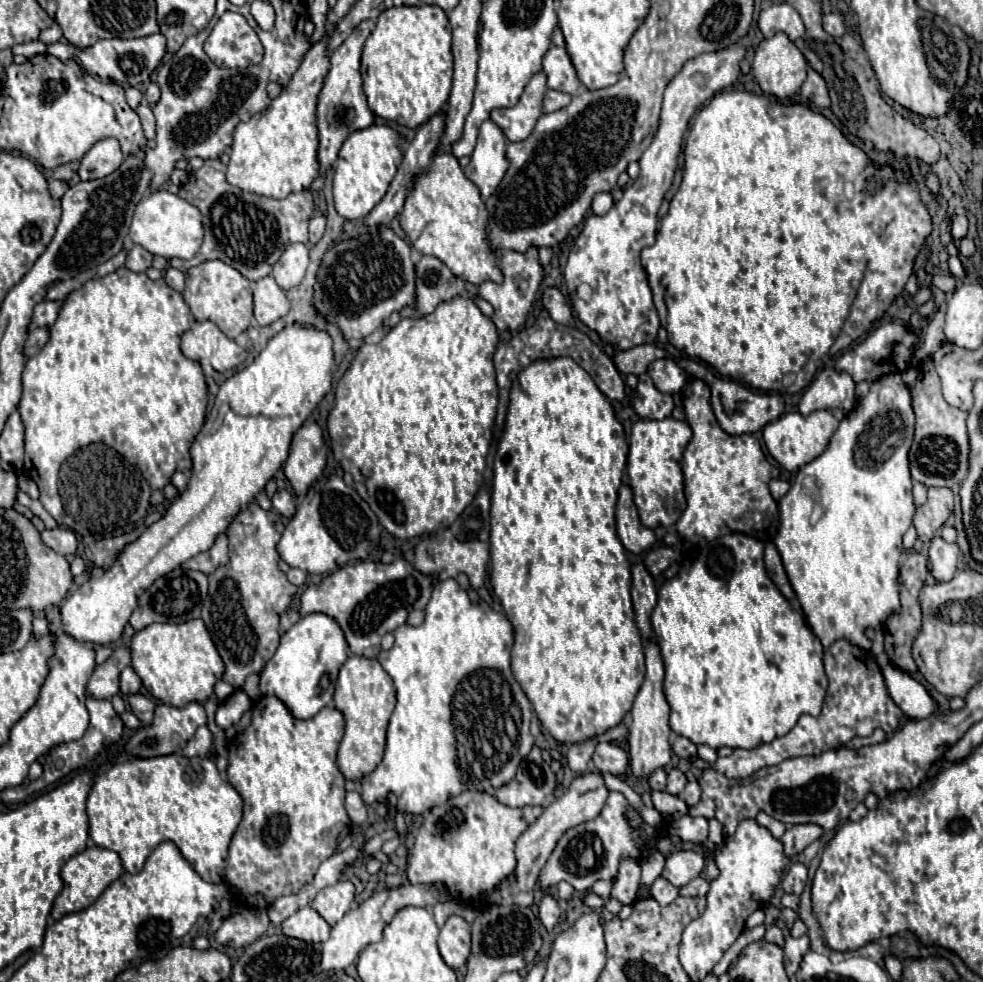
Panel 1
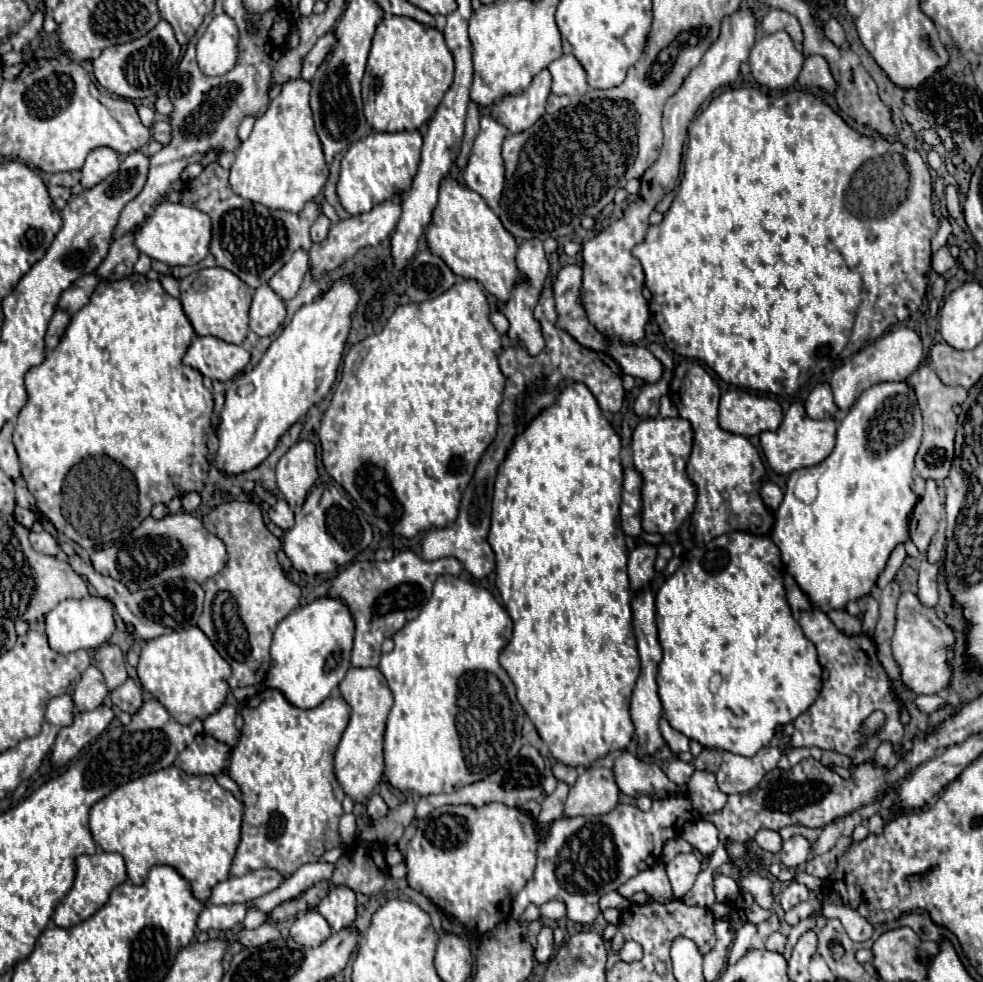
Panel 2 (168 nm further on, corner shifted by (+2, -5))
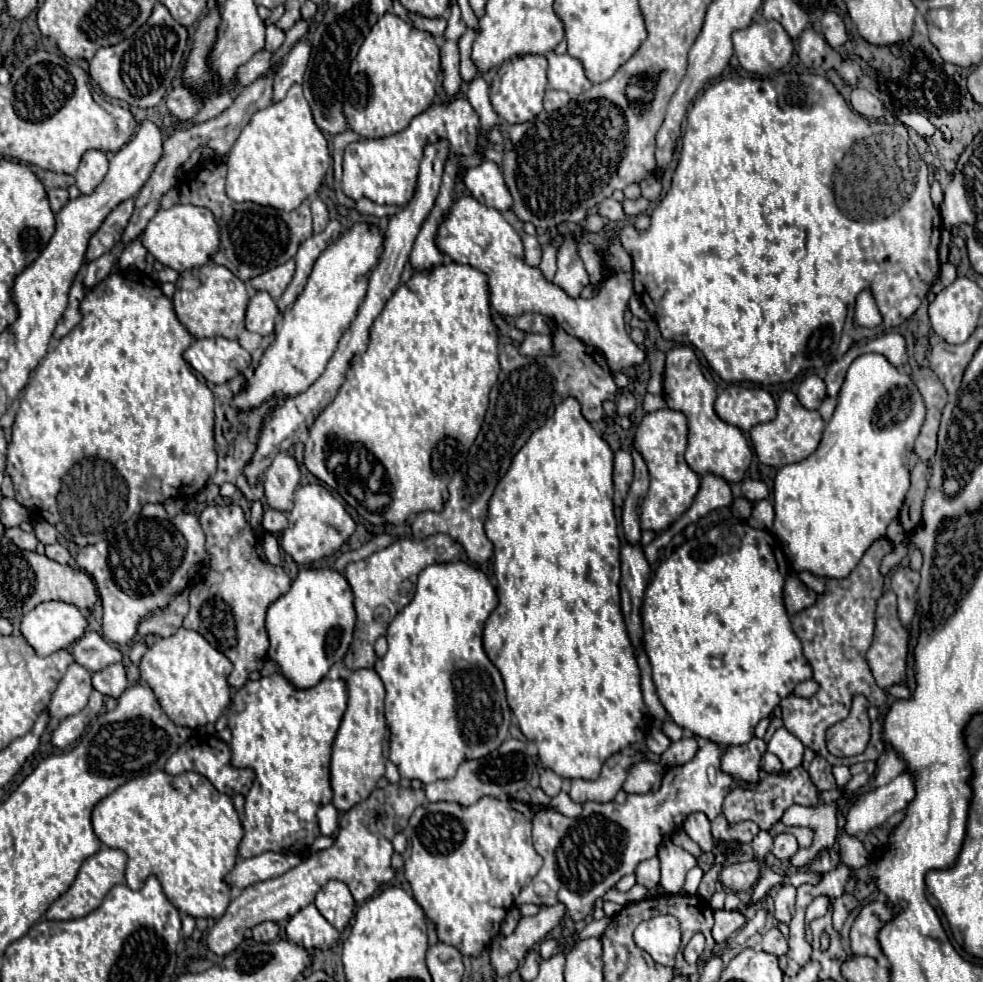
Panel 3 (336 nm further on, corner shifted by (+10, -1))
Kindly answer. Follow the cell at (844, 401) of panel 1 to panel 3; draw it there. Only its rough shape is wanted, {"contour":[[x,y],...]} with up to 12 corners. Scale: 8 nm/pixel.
{"contour":[[809,376],[797,390],[799,402],[817,410],[825,400],[825,382]]}

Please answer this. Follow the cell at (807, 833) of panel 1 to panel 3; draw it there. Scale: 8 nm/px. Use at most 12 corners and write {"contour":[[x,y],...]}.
{"contour":[[793,834],[773,838],[773,854],[789,860],[797,852]]}

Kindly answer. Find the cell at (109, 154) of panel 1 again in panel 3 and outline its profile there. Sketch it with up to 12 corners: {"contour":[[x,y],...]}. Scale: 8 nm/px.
{"contour":[[101,150],[85,152],[75,172],[79,192],[91,194],[105,178]]}

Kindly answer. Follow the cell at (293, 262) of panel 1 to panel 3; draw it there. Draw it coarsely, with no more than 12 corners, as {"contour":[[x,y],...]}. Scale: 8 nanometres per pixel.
{"contour":[[295,260],[267,270],[251,280],[273,300],[285,292],[295,272]]}

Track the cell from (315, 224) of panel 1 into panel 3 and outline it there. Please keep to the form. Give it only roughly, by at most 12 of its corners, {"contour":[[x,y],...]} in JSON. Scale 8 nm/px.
{"contour":[[319,196],[311,200],[313,232],[319,234],[331,220],[329,208]]}

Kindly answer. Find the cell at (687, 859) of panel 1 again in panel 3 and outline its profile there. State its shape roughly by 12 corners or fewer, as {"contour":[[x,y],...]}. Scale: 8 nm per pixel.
{"contour":[[671,840],[659,846],[661,886],[679,894],[695,856]]}

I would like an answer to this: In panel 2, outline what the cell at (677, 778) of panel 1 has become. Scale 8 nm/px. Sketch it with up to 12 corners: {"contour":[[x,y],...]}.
{"contour":[[671,760],[665,774],[681,786],[689,782],[693,764]]}

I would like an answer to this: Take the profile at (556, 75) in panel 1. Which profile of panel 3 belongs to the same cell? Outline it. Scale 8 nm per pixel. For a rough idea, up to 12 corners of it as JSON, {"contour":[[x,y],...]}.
{"contour":[[547,52],[549,88],[575,98],[593,86],[583,64]]}

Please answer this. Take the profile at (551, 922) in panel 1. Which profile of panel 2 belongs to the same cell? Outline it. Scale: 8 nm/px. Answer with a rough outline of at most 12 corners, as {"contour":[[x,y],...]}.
{"contour":[[543,926],[535,948],[537,962],[547,962],[553,954],[553,930]]}

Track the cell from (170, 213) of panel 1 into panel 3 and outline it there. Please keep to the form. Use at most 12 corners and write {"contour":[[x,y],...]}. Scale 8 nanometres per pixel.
{"contour":[[207,208],[157,210],[143,246],[177,272],[207,264],[219,226]]}

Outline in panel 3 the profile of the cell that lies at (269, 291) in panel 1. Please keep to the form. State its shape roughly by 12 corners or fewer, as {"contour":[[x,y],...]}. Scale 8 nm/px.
{"contour":[[255,292],[247,330],[269,336],[279,316],[275,300]]}

